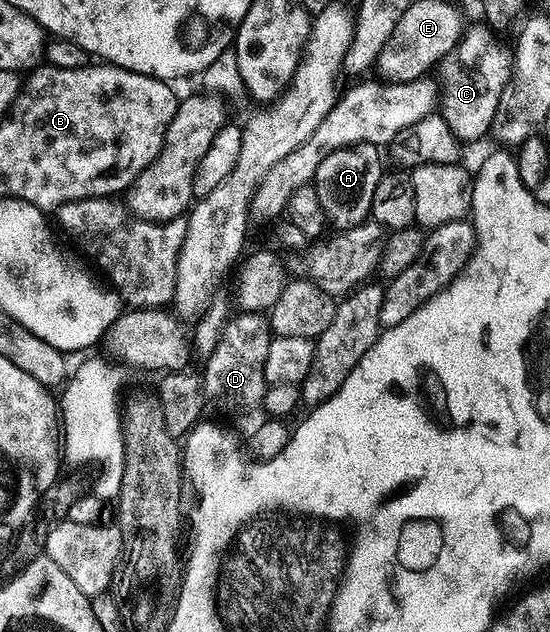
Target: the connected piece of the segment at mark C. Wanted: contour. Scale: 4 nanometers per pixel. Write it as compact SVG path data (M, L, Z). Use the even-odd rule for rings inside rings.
M469 25L456 47L438 63L438 113L446 120L450 132L464 144L476 142L491 131L502 92L514 69L513 51L500 43L496 35L499 33L491 25L483 25Z

